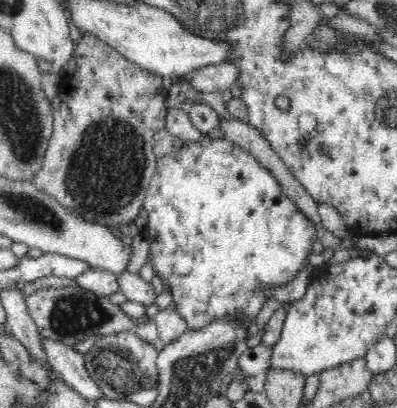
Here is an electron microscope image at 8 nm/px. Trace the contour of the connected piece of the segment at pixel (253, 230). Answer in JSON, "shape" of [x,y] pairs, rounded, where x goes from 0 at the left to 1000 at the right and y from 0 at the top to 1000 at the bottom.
{"shape":[[[521,328],[496,346],[469,348],[461,360],[433,368],[431,375],[395,390],[393,422],[373,456],[360,512],[373,529],[373,547],[360,566],[365,586],[375,593],[373,632],[380,637],[388,676],[408,684],[413,706],[426,706],[436,740],[443,743],[443,765],[469,784],[474,804],[504,809],[516,794],[547,784],[582,784],[599,794],[632,799],[675,730],[662,721],[665,696],[720,696],[736,689],[746,667],[773,650],[773,625],[786,618],[786,596],[798,586],[793,549],[773,537],[768,525],[748,507],[748,500],[718,480],[693,439],[693,431],[650,397],[617,363],[587,350],[569,338],[529,338]]]}

